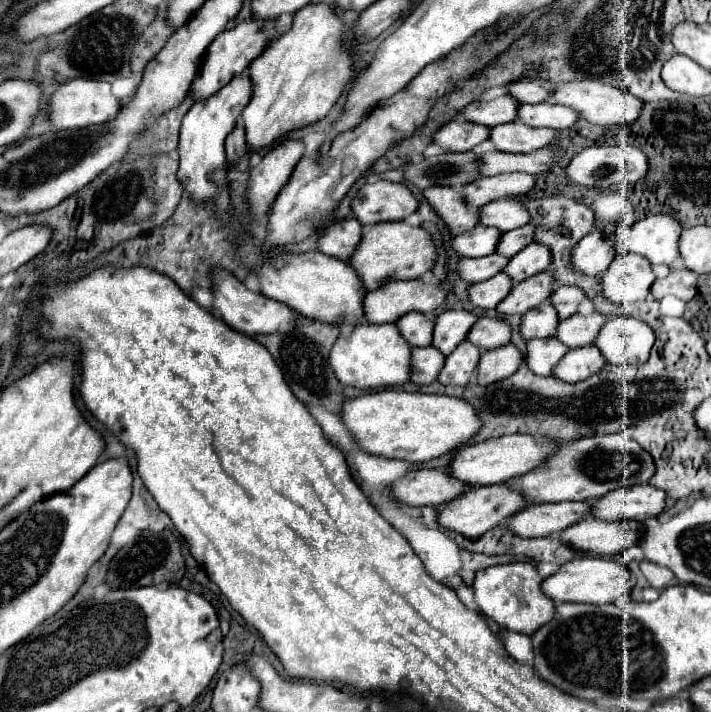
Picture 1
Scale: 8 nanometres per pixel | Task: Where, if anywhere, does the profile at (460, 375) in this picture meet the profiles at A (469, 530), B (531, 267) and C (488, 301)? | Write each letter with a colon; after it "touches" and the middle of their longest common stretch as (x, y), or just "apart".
A: apart
B: apart
C: apart

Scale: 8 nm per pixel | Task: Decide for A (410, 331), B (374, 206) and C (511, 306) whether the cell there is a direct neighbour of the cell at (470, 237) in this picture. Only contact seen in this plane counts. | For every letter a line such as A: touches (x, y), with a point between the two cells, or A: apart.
A: apart
B: apart
C: apart

